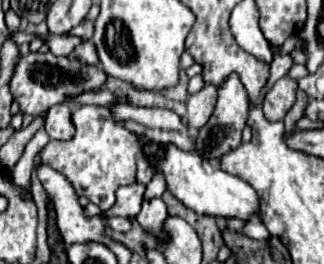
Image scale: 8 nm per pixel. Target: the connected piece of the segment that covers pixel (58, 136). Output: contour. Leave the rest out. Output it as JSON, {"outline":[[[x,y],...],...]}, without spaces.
{"outline":[[[58,104],[50,108],[44,128],[52,140],[70,140],[74,136],[72,112],[74,112],[72,104]]]}

